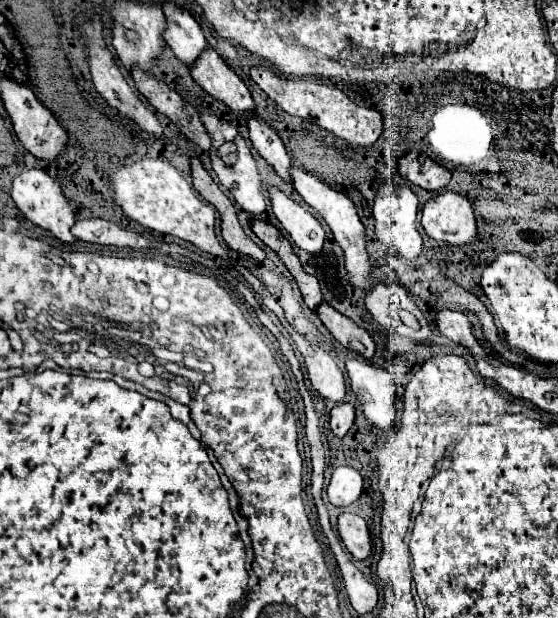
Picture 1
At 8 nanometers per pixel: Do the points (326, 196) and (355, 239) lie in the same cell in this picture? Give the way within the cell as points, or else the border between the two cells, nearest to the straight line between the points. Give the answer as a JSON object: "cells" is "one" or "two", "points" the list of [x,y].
{"cells":"one","points":[[337,218]]}

